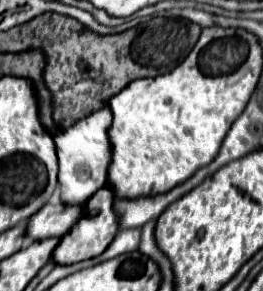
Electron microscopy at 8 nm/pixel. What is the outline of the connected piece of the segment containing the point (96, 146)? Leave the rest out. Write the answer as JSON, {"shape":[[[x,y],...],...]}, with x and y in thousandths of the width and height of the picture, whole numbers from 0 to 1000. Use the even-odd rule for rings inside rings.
{"shape":[[[399,364],[217,460],[209,502],[224,515],[224,632],[232,632],[232,687],[247,701],[316,701],[407,632],[407,591],[430,543],[430,502],[414,481],[422,419],[430,392],[414,364]]]}

